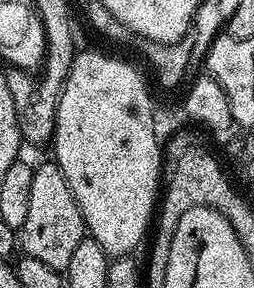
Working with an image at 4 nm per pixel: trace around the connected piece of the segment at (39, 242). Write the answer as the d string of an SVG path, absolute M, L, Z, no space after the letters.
M55 163L48 164L38 164L34 168L27 220L19 230L19 249L24 256L39 259L55 270L65 271L75 247L87 236L87 230L79 203L75 203L75 195L71 195L67 179L63 179L63 171Z

